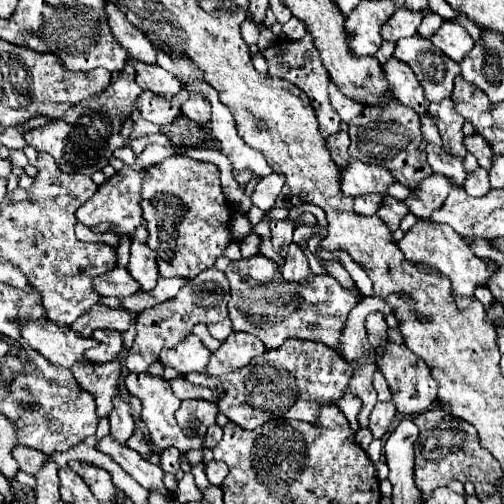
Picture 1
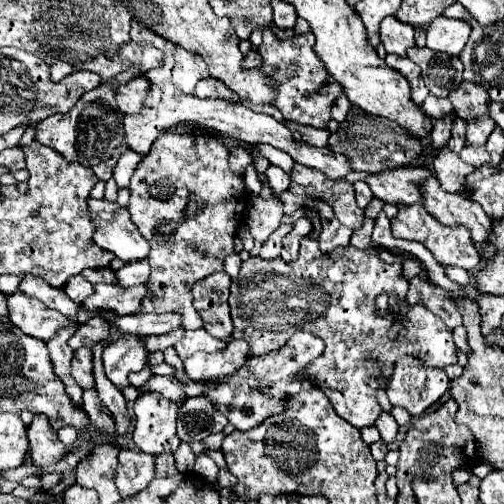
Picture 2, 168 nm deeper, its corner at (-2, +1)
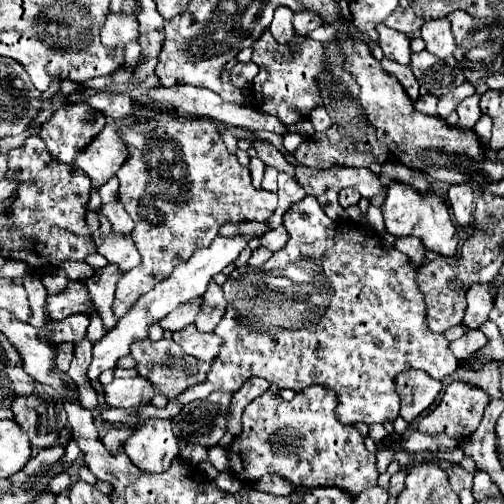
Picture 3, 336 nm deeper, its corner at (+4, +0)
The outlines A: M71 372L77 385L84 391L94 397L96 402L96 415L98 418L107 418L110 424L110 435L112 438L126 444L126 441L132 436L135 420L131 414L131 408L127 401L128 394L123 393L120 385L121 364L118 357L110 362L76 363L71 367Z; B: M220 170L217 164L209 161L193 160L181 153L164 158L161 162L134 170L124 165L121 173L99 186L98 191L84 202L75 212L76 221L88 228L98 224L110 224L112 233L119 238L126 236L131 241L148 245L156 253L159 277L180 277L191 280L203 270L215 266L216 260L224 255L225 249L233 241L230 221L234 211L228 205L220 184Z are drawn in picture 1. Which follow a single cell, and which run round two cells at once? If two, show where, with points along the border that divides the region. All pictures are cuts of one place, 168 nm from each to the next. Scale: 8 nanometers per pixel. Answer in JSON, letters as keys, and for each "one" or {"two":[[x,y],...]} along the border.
{"A":{"two":[[122,393],[117,394],[111,400],[112,406],[107,417]]},"B":{"two":[[145,169],[145,176],[141,182],[138,198],[142,222],[147,231],[145,242]]}}

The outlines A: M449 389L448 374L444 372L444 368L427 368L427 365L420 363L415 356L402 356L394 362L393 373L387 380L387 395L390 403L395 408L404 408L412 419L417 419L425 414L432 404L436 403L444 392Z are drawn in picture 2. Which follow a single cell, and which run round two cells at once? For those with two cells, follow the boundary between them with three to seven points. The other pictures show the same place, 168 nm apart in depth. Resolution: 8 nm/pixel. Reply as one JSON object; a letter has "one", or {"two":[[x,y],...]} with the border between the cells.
{"A":"one"}

